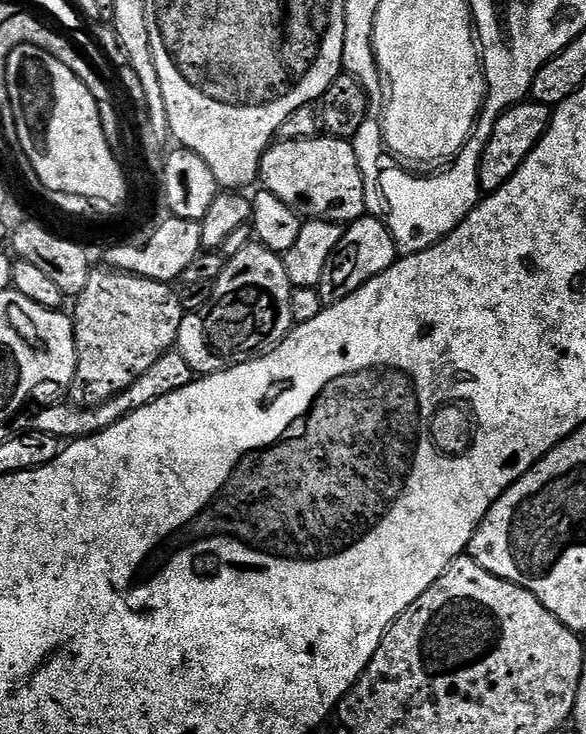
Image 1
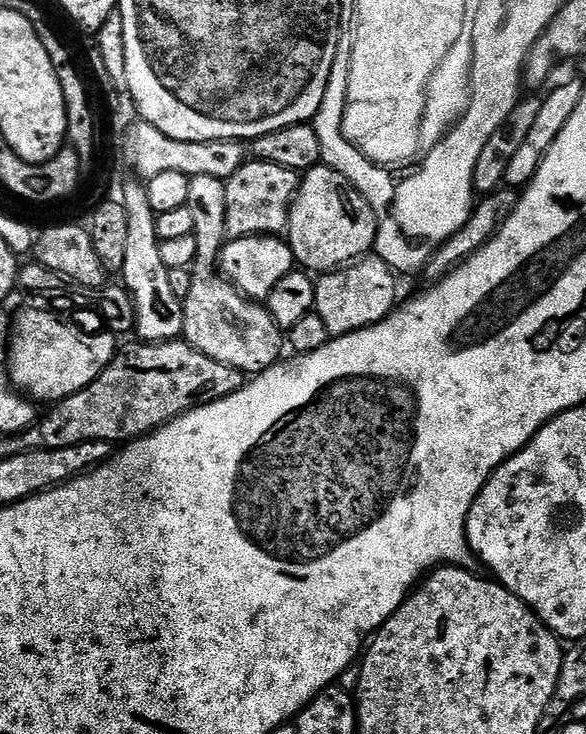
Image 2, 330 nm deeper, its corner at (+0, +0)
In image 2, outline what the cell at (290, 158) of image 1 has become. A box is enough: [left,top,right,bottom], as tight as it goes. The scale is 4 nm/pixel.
[286,166,376,274]

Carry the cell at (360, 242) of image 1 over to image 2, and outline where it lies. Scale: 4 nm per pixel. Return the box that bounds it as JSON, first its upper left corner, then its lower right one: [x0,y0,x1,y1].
[316,254,398,337]

